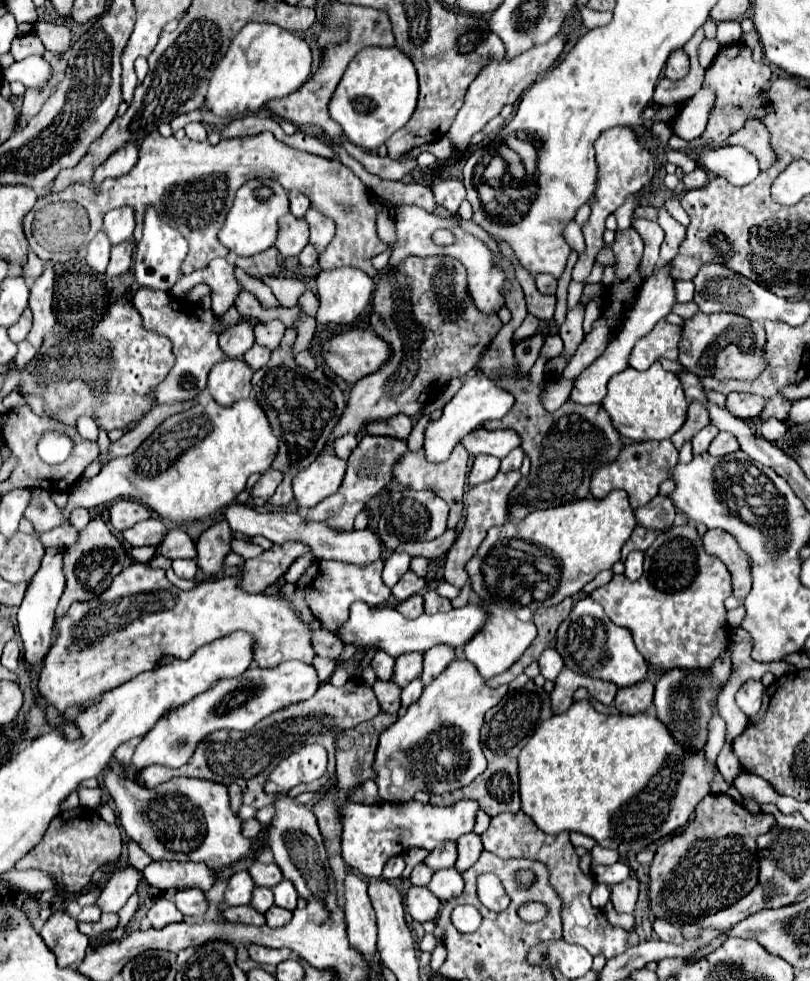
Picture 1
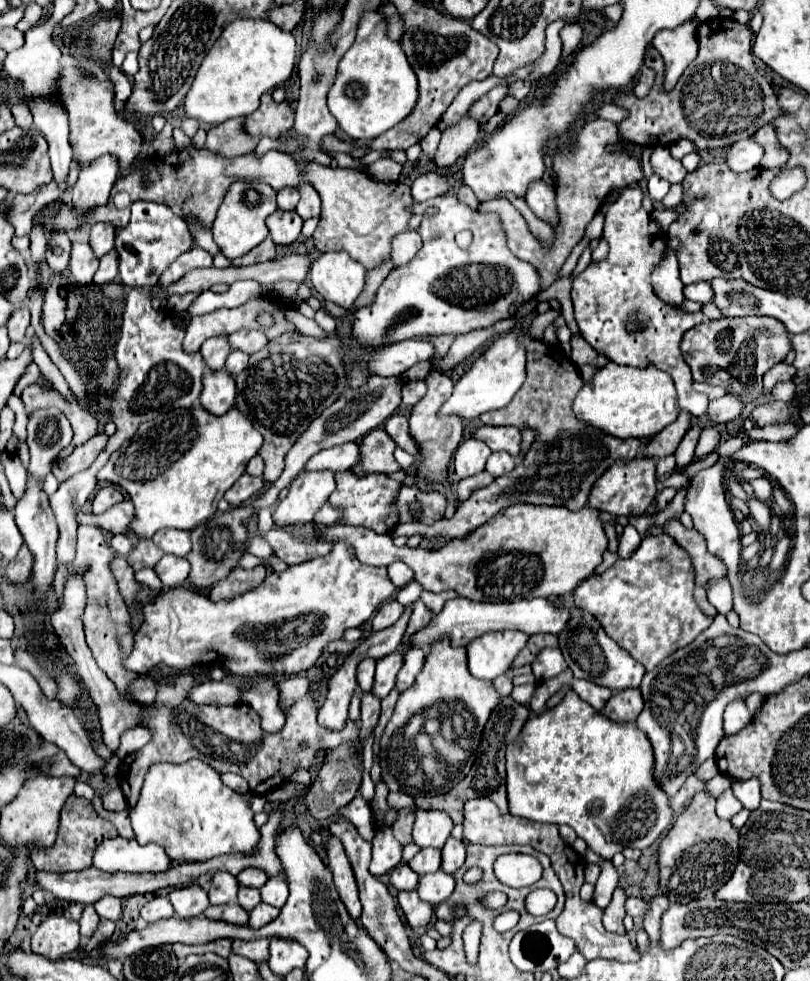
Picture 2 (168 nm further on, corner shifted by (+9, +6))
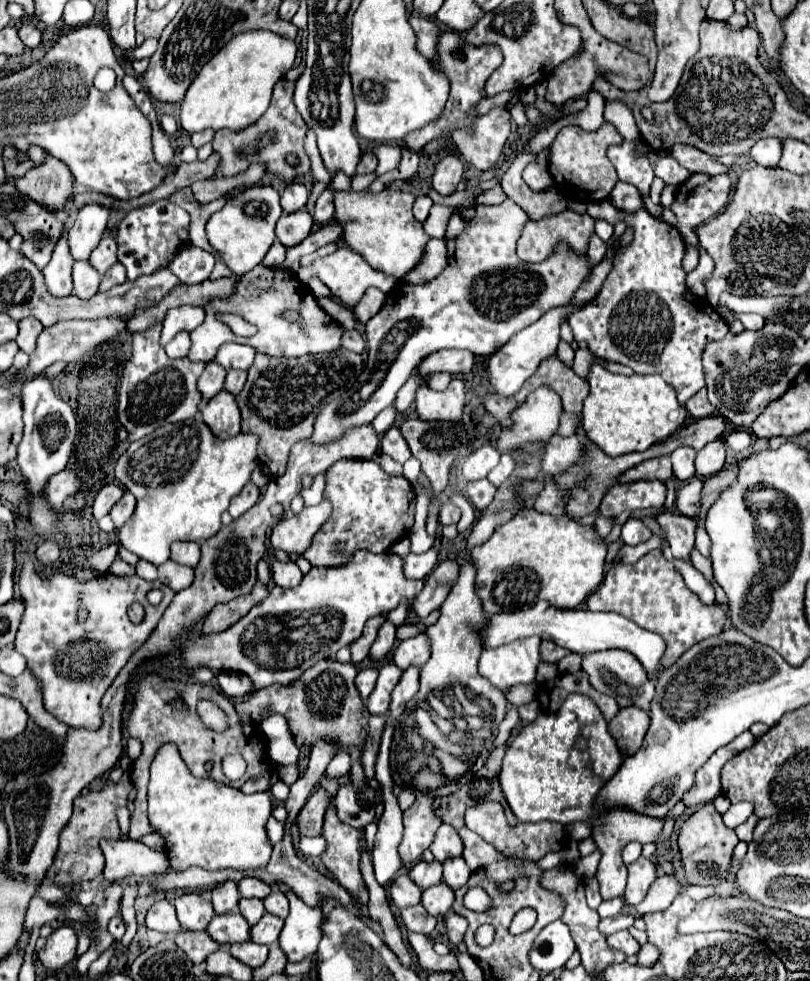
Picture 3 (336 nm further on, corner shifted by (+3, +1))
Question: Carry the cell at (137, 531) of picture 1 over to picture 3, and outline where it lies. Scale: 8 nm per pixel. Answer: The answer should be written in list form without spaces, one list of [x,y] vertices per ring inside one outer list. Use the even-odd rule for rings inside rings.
[[[127,490],[125,494],[123,494],[123,498],[111,508],[111,518],[113,518],[113,522],[115,522],[115,526],[117,528],[121,528],[129,518],[131,518],[131,514],[133,514],[133,510],[135,510],[135,496]]]

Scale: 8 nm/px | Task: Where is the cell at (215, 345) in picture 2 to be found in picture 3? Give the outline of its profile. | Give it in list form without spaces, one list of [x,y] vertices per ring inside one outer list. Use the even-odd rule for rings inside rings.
[[[209,362],[205,366],[205,372],[201,374],[199,382],[197,382],[197,390],[201,394],[201,398],[207,402],[211,400],[215,394],[219,394],[223,390],[223,380],[225,380],[225,370],[221,370],[221,366],[215,366],[215,362]]]

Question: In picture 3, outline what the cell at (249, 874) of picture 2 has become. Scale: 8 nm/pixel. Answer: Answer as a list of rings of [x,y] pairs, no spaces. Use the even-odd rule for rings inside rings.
[[[251,876],[241,878],[241,880],[237,882],[237,886],[239,886],[239,892],[241,892],[243,898],[259,898],[259,900],[263,900],[263,898],[267,898],[269,892],[271,892],[271,886],[269,886],[269,884],[265,884],[265,882],[259,880],[259,878],[251,878]]]

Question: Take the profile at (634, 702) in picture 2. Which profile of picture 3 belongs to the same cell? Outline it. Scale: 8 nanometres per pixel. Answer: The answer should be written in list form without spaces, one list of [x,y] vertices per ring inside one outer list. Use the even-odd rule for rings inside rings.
[[[635,706],[621,708],[617,718],[609,722],[609,732],[615,738],[623,756],[631,756],[641,748],[647,728],[649,728],[649,714],[637,710]]]

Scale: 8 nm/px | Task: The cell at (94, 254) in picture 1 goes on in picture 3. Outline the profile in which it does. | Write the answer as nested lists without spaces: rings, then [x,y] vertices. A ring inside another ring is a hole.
[[[89,262],[73,264],[73,294],[81,300],[89,300],[97,294],[97,286],[101,282],[101,274],[89,266]]]

